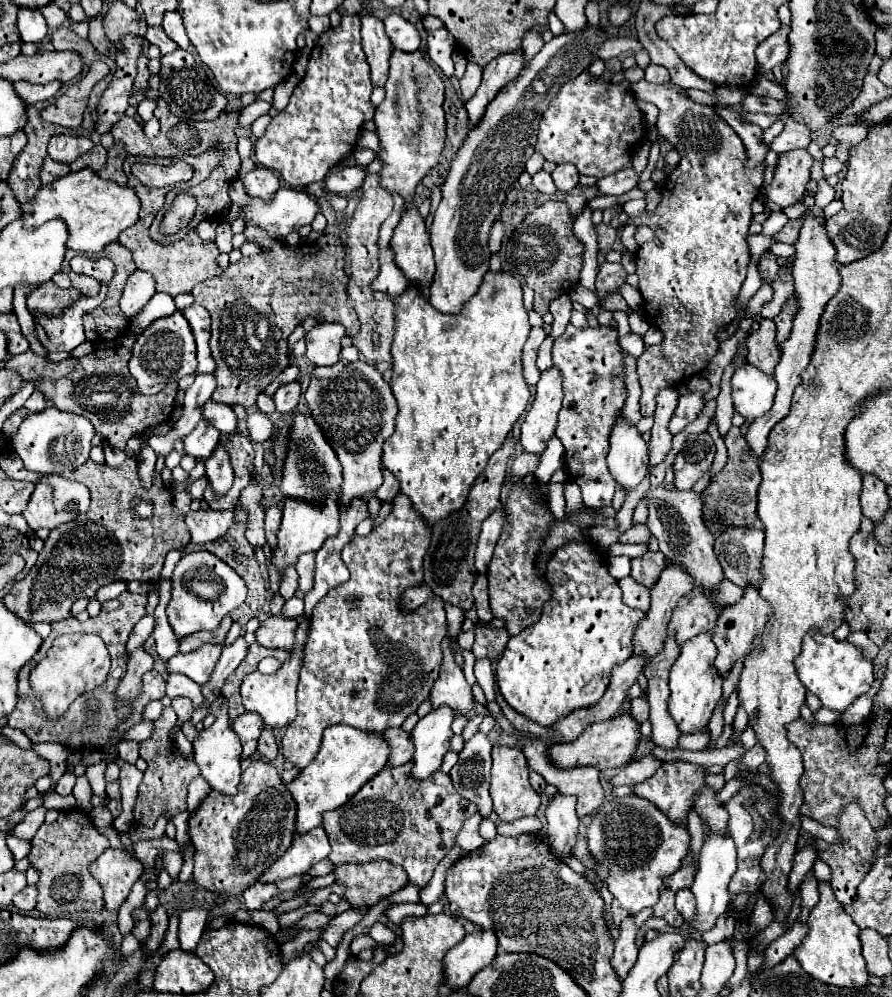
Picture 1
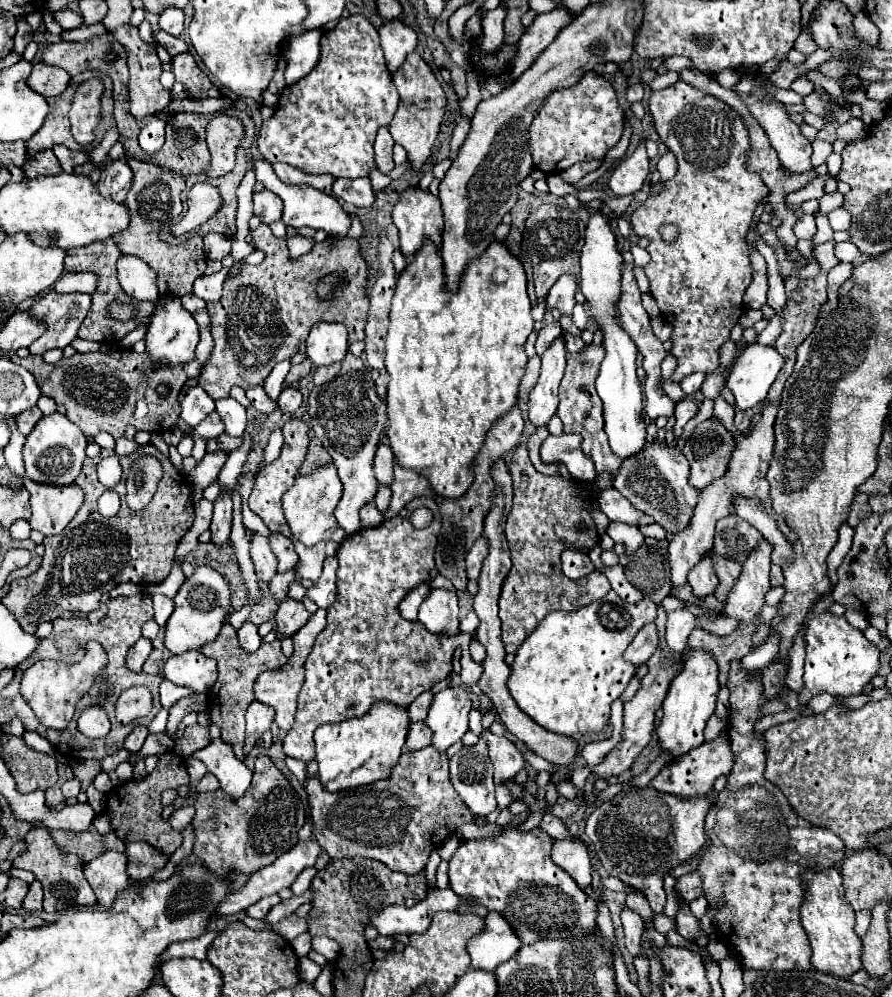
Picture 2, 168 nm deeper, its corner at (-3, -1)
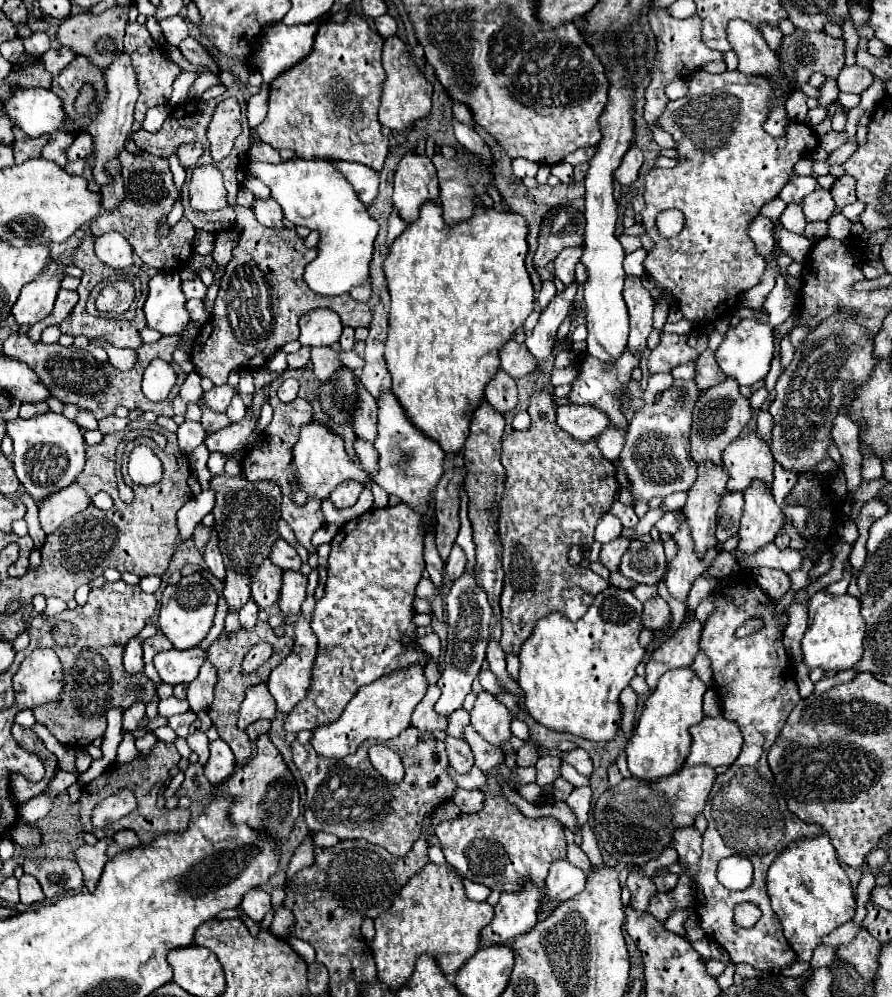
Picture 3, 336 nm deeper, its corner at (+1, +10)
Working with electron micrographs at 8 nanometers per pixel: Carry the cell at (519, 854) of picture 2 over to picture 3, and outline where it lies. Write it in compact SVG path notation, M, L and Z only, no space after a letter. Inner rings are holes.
M498 764L494 772L486 774L488 786L482 790L484 794L482 810L474 814L460 812L458 818L442 820L434 828L436 836L440 838L440 848L446 856L446 862L452 864L462 878L486 884L490 890L498 890L498 892L522 890L526 880L532 880L542 888L542 882L546 880L550 864L566 858L564 824L552 816L546 816L546 818L524 816L518 806L506 800L496 774L500 774L504 782L510 786L510 790L514 792L518 792L520 786L534 782L532 766L508 768L506 764ZM476 872L494 872L494 874L482 876Z

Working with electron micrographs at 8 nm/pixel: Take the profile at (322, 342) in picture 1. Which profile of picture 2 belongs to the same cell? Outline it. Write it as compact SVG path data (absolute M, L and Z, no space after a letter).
M316 323L306 339L308 359L320 365L342 361L348 352L348 332L342 323Z

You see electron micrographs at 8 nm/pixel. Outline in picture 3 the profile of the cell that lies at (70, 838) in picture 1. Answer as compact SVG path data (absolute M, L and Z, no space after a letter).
M26 858L24 872L32 874L48 900L64 896L68 892L80 892L84 888L82 872L74 860L52 858L52 860L32 860Z

